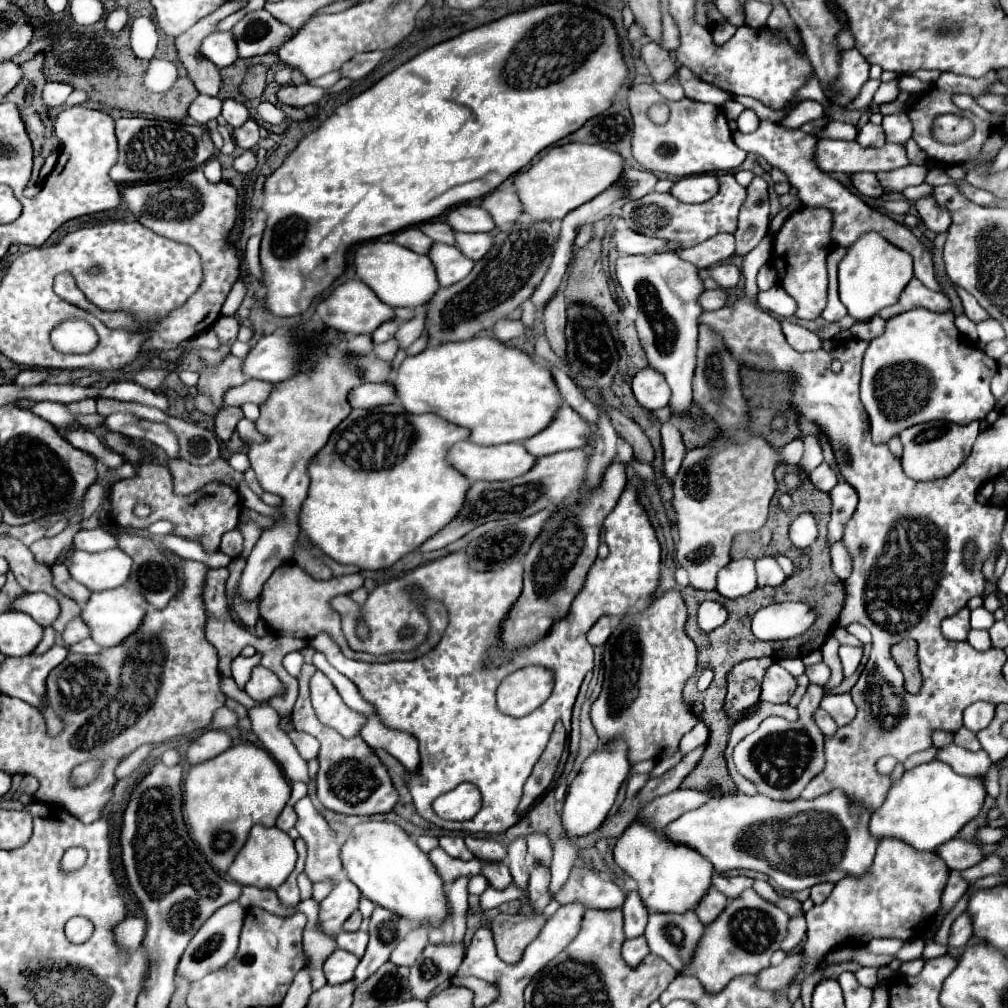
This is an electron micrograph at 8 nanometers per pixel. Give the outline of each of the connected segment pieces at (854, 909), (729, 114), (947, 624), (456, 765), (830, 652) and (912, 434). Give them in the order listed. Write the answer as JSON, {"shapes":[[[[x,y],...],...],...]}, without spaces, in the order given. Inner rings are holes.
{"shapes":[[[[898,838],[880,840],[876,858],[868,874],[860,878],[842,878],[824,904],[814,906],[810,912],[806,912],[808,932],[804,954],[810,958],[810,962],[806,970],[794,980],[802,982],[816,966],[816,960],[832,948],[846,944],[860,946],[874,938],[910,940],[914,936],[920,936],[920,930],[926,928],[936,916],[948,874],[948,866],[936,852],[918,852]]],[[[728,100],[728,102],[724,102],[724,106],[722,106],[722,110],[724,110],[724,114],[726,114],[726,118],[728,118],[728,120],[732,120],[732,118],[738,118],[738,116],[742,114],[742,110],[744,110],[744,106],[742,106],[740,102],[736,102],[736,100]]],[[[962,608],[958,614],[946,618],[942,622],[942,634],[948,640],[966,640],[970,632],[970,608]]],[[[626,486],[624,494],[620,496],[616,508],[612,510],[612,514],[608,514],[608,518],[604,520],[604,540],[610,548],[610,554],[606,560],[596,560],[588,572],[586,584],[582,588],[582,592],[574,598],[570,612],[564,620],[556,622],[552,626],[552,630],[540,640],[534,642],[532,646],[520,650],[520,654],[516,654],[516,658],[512,658],[512,662],[496,668],[496,670],[484,670],[484,654],[488,654],[488,650],[492,646],[498,646],[498,632],[500,632],[500,622],[504,620],[504,614],[508,614],[508,606],[512,606],[512,602],[516,602],[520,590],[522,590],[522,564],[520,562],[496,562],[490,564],[488,570],[472,570],[468,566],[468,556],[464,552],[454,552],[448,554],[444,558],[438,558],[434,562],[428,562],[430,566],[418,566],[412,572],[404,574],[402,578],[391,579],[384,584],[379,584],[370,592],[368,600],[364,606],[358,606],[356,602],[352,604],[352,610],[347,600],[349,595],[338,595],[334,597],[330,605],[332,609],[340,614],[342,620],[342,632],[349,647],[354,651],[367,652],[374,655],[382,655],[393,652],[410,652],[416,646],[424,644],[430,632],[430,624],[424,616],[424,612],[420,610],[422,602],[426,602],[428,598],[440,600],[450,614],[450,624],[448,630],[444,632],[444,638],[440,640],[440,644],[436,646],[436,650],[428,652],[426,656],[412,660],[412,662],[390,662],[390,664],[364,664],[364,662],[356,662],[356,660],[348,660],[338,644],[328,638],[328,634],[318,634],[316,638],[312,638],[312,644],[318,652],[322,652],[326,656],[326,660],[344,676],[348,676],[360,690],[360,694],[372,702],[378,710],[378,714],[382,716],[382,722],[388,728],[394,730],[404,730],[410,732],[418,738],[420,742],[420,772],[412,772],[408,778],[408,786],[414,798],[414,806],[416,810],[430,822],[434,822],[440,828],[446,830],[466,830],[466,832],[504,832],[510,826],[514,826],[520,818],[518,814],[518,804],[522,798],[522,788],[534,768],[534,764],[538,762],[540,754],[544,752],[548,738],[552,734],[552,728],[558,720],[568,722],[572,716],[572,706],[574,700],[578,696],[578,688],[586,676],[588,670],[592,670],[594,664],[594,652],[588,646],[586,640],[586,632],[590,630],[590,626],[596,622],[596,618],[604,616],[604,614],[612,614],[612,616],[624,616],[632,604],[638,602],[638,598],[648,598],[658,584],[658,570],[660,570],[660,544],[656,540],[654,528],[644,512],[644,508],[638,504],[636,498],[636,490],[632,486]],[[416,586],[415,592],[410,592],[409,587]],[[362,618],[363,623],[370,629],[371,637],[365,641],[360,641],[356,638],[356,620]],[[412,626],[416,632],[410,638],[402,638],[400,630]],[[524,666],[542,666],[548,668],[554,674],[554,688],[550,698],[538,706],[532,714],[524,716],[524,718],[506,718],[498,706],[496,706],[496,688],[505,676],[513,673],[513,670],[524,668]],[[460,782],[472,782],[480,792],[482,792],[482,810],[466,822],[450,822],[450,820],[442,820],[436,816],[436,812],[432,810],[432,802],[456,788]]],[[[830,634],[828,636],[828,640],[824,642],[824,646],[822,646],[822,654],[824,654],[824,662],[830,666],[830,670],[832,670],[832,678],[830,678],[830,682],[824,686],[826,690],[832,690],[834,686],[838,686],[840,682],[842,682],[842,664],[840,664],[840,658],[838,658],[838,640],[836,640],[836,636],[834,634]]],[[[940,422],[912,426],[900,434],[900,440],[904,446],[902,468],[910,478],[920,480],[920,482],[946,478],[968,458],[976,436],[978,436],[978,422],[972,422],[966,426],[958,426],[958,424],[944,426]]]]}

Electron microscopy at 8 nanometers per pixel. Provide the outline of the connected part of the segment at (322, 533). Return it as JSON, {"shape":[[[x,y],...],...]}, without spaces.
{"shape":[[[386,404],[386,406],[372,408],[372,410],[352,410],[350,416],[336,426],[336,430],[334,430],[332,438],[328,440],[328,444],[316,454],[316,458],[308,466],[308,470],[310,470],[310,490],[308,490],[308,498],[304,500],[302,510],[300,510],[300,528],[302,528],[302,534],[306,538],[310,538],[310,542],[314,546],[318,546],[326,556],[334,558],[340,564],[354,564],[360,570],[390,568],[402,556],[414,552],[428,538],[438,534],[444,526],[448,526],[460,514],[460,510],[462,510],[462,506],[466,502],[466,492],[472,486],[472,482],[446,462],[446,454],[456,442],[466,440],[470,436],[470,430],[464,430],[462,426],[446,422],[446,420],[438,418],[436,414],[412,414],[412,416],[406,416],[406,414],[408,412],[400,404]]]}

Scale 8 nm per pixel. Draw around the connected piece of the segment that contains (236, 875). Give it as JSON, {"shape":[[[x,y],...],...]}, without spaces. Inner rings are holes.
{"shape":[[[256,824],[250,830],[250,836],[248,836],[246,844],[240,848],[232,866],[228,868],[228,876],[242,886],[256,886],[256,888],[276,890],[288,878],[288,874],[294,870],[294,864],[296,864],[294,840],[276,826],[266,828],[262,824]]]}

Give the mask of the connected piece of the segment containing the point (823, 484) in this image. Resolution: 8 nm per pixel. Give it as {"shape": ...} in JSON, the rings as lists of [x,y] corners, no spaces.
{"shape":[[[822,462],[818,468],[814,468],[808,478],[810,478],[810,482],[812,482],[818,490],[822,490],[822,492],[830,492],[830,490],[838,484],[836,474],[832,472],[832,468],[830,468],[826,462]]]}

